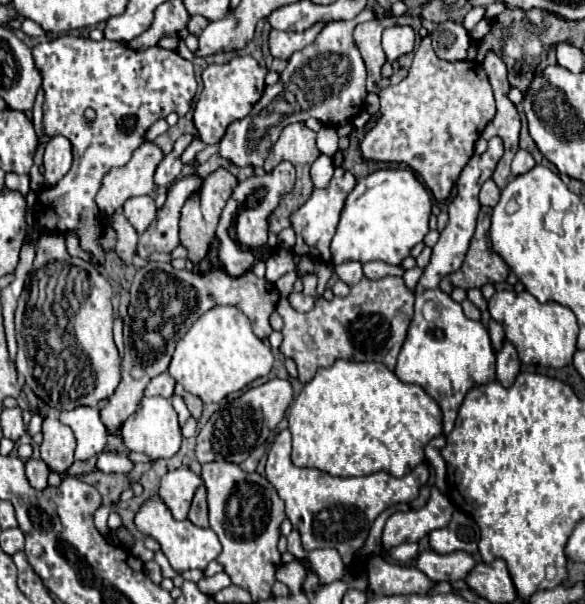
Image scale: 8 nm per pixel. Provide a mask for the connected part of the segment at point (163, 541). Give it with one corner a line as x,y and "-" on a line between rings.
152,498
140,508
134,518
134,524
138,526
138,530
142,530
144,534
158,540
158,544
162,546
162,552
170,560
170,566
178,572
192,570
192,568
206,570
206,566
220,554
220,542
218,542
218,536
214,534
214,530
198,528
188,520
182,520
182,522
174,520
170,510
164,506
164,502
160,498

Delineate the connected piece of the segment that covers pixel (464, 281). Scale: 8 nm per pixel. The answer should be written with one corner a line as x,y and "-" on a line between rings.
482,206
478,214
478,226
476,234
470,242
466,260
460,270
452,272
450,276
444,276
440,282
440,288
444,292
452,292
454,288
482,288
484,284
496,284
504,282
510,274
508,264
502,258
496,258
488,244
488,230
490,230
490,218
492,218
492,208

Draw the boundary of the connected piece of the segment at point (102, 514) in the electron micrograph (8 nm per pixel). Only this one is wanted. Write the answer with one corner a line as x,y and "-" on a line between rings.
102,505
94,513
94,525
102,535
107,535
110,531
107,525
107,518
111,512
109,505

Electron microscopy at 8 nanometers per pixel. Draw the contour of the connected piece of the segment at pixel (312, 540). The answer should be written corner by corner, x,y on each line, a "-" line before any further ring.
282,430
268,452
266,478
286,502
286,516
300,532
304,550
336,548
342,554
348,570
352,568
354,554
364,544
376,516
390,504
412,502
418,496
418,488
428,480
426,464
420,464
402,478
388,472
374,472
360,478
336,478
322,470
296,468
290,460
290,444
290,432

